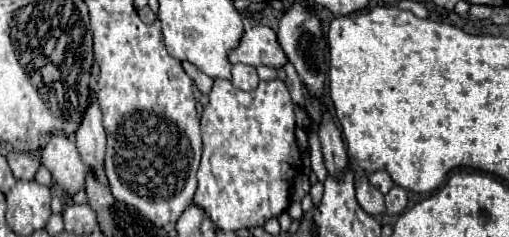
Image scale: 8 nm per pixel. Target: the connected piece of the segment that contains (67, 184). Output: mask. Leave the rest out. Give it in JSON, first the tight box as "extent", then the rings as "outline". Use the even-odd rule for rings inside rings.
{"extent":[39,134,87,196],"outline":[[[53,134],[49,144],[39,150],[39,160],[69,196],[73,196],[85,186],[87,166],[83,164],[75,140],[71,136]]]}

